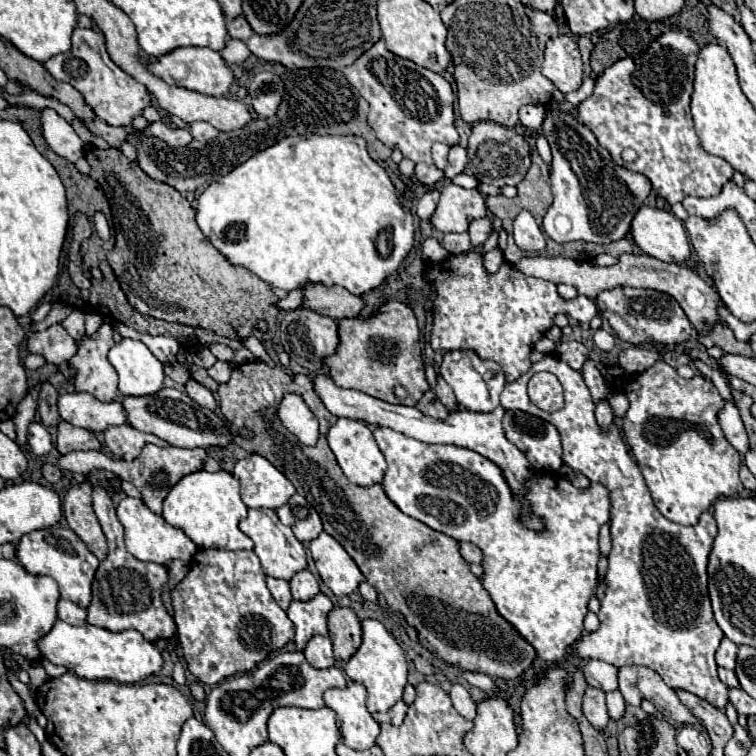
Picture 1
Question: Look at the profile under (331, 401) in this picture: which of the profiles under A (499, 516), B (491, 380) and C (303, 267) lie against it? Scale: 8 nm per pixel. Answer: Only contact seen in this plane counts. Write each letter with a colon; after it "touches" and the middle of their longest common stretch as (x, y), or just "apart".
A: touches (470, 450)
B: touches (478, 412)
C: apart

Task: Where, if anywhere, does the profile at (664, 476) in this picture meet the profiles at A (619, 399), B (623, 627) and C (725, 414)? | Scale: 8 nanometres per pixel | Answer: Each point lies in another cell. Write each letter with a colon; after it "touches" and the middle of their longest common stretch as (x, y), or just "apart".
A: touches (627, 399)
B: touches (648, 487)
C: touches (724, 433)

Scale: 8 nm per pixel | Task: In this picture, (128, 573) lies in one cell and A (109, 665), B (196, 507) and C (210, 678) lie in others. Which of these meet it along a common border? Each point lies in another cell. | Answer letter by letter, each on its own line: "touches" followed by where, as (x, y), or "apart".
A: touches (121, 630)
B: apart
C: touches (175, 624)

